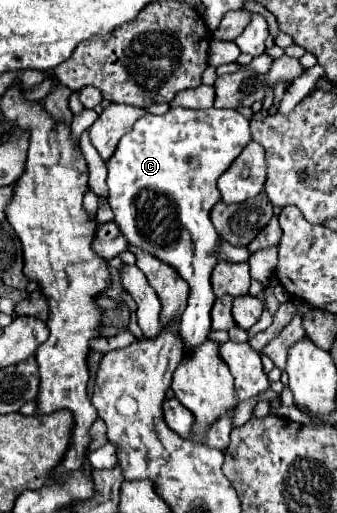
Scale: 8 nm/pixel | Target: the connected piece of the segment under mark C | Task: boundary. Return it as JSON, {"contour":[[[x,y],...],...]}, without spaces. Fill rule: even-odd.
{"contour":[[[169,108],[165,114],[145,114],[141,116],[133,130],[125,134],[115,150],[115,156],[107,162],[107,186],[111,190],[111,208],[115,212],[115,222],[119,224],[123,236],[133,246],[139,246],[151,252],[155,258],[171,264],[181,278],[189,284],[189,304],[181,314],[179,334],[183,340],[183,352],[191,354],[197,350],[209,330],[211,330],[211,304],[215,294],[211,292],[211,268],[217,264],[217,232],[211,224],[211,208],[221,200],[217,190],[217,178],[231,166],[231,162],[241,154],[241,150],[251,142],[249,120],[237,110],[187,110],[187,108]],[[197,156],[199,168],[191,168],[189,160]]]}

